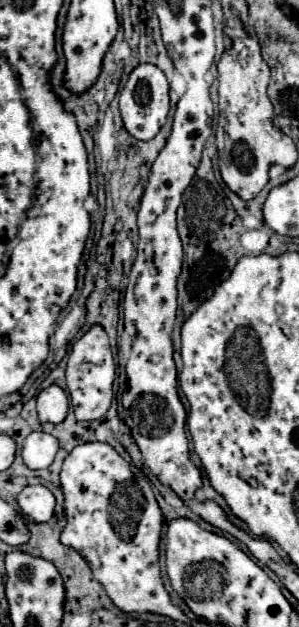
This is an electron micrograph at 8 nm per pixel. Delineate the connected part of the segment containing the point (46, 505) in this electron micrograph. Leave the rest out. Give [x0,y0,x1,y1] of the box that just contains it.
[17,486,55,522]

